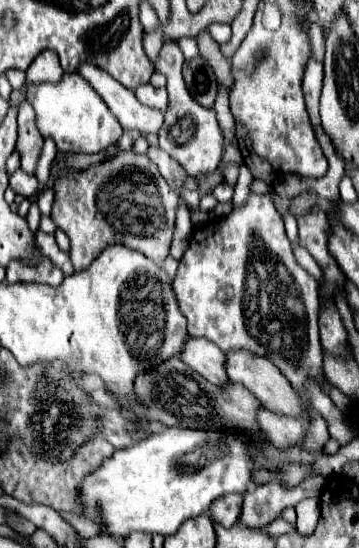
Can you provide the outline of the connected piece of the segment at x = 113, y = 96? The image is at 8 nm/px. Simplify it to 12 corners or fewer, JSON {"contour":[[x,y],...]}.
{"contour":[[95,64],[77,72],[125,130],[157,134],[161,110],[139,104],[131,90]]}

